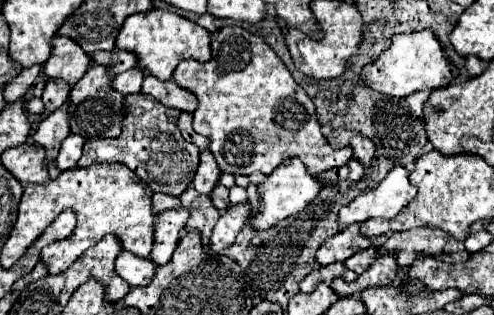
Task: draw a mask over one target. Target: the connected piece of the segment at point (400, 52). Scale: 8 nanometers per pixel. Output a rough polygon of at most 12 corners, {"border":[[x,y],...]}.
{"border":[[432,33],[394,35],[362,75],[384,95],[450,85],[458,75]]}

